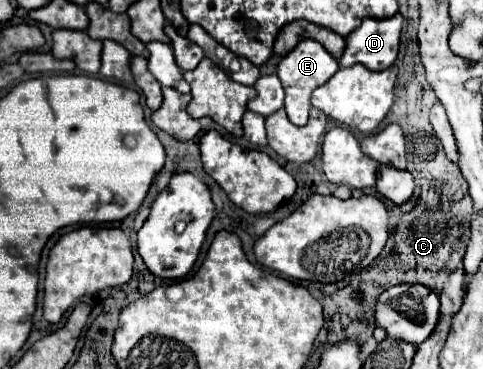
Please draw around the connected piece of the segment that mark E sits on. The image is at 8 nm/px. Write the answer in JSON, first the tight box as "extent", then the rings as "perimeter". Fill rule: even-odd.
{"extent":[277,39,339,125],"perimeter":[[[303,39],[291,53],[287,53],[279,65],[277,65],[277,77],[281,79],[283,87],[285,87],[285,111],[287,117],[293,125],[305,125],[307,117],[309,117],[309,109],[311,109],[311,93],[321,87],[335,71],[339,69],[339,63],[331,57],[329,51],[325,51],[323,45],[311,41],[311,39]]]}

